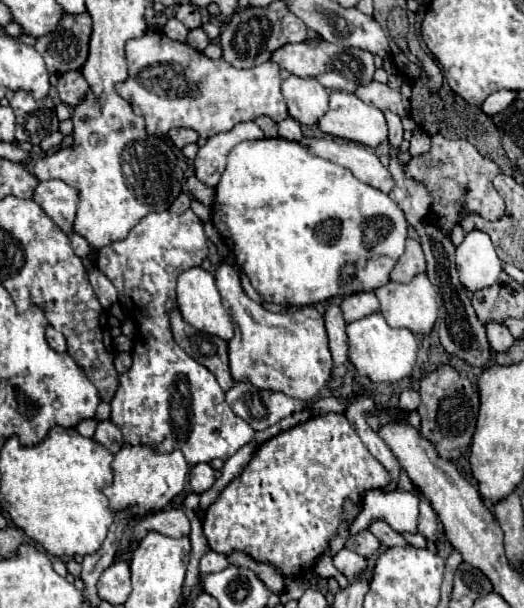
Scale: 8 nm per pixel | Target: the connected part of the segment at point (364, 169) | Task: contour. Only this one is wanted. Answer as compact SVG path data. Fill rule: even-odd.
M325 136L323 138L301 138L299 144L303 148L307 148L309 154L331 160L331 162L351 170L355 178L359 178L361 182L365 182L381 192L389 192L393 188L393 178L391 178L389 170L363 144L349 142L349 140L335 142L333 138L325 138Z

